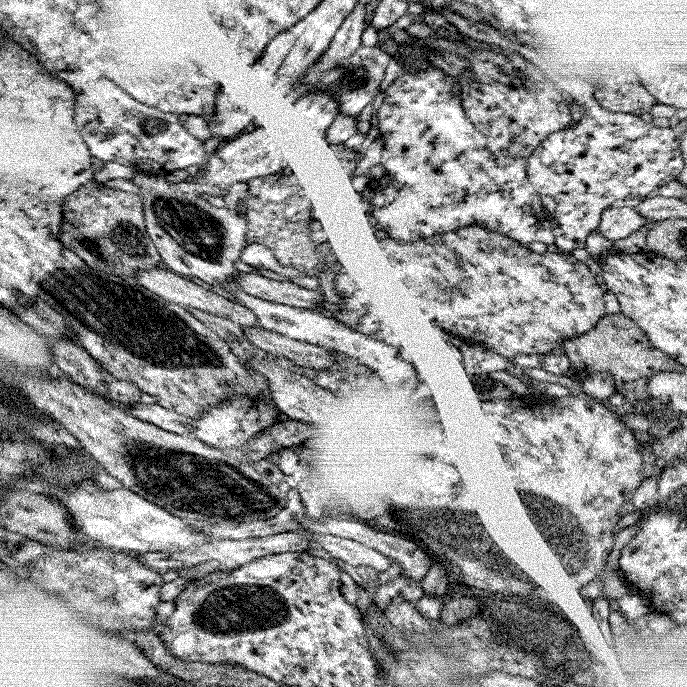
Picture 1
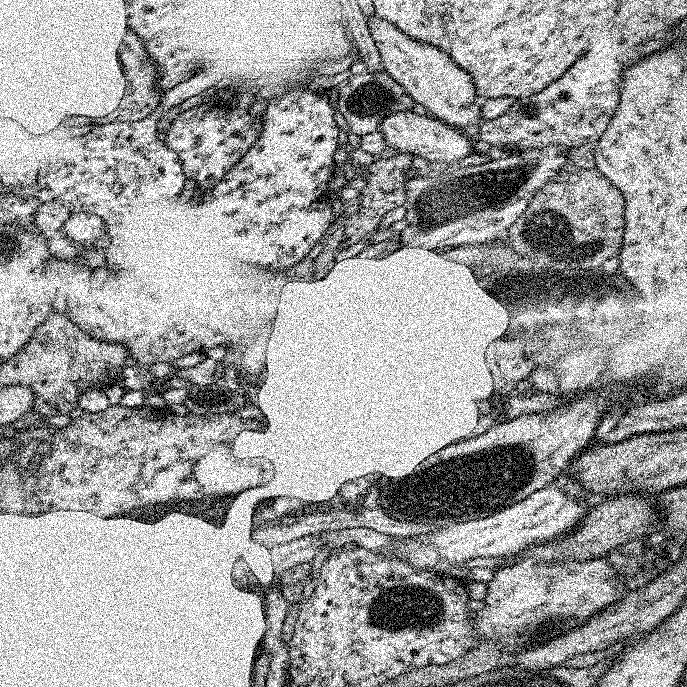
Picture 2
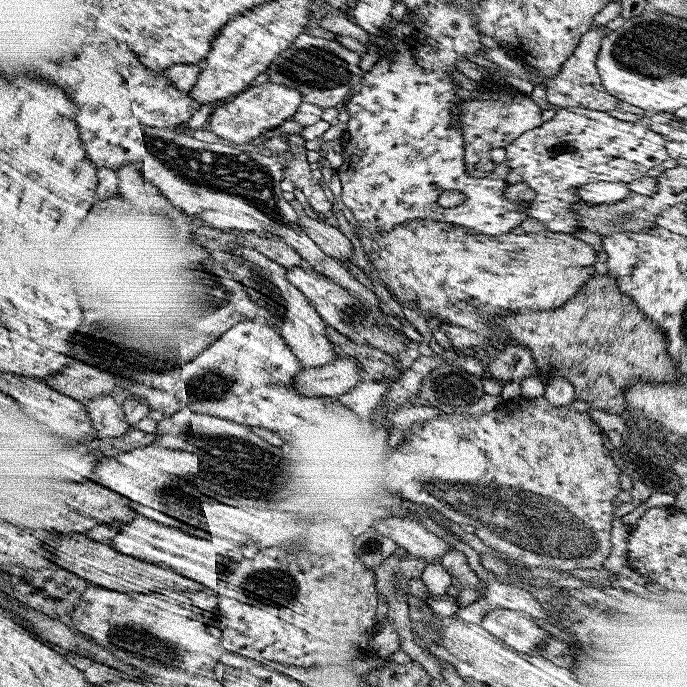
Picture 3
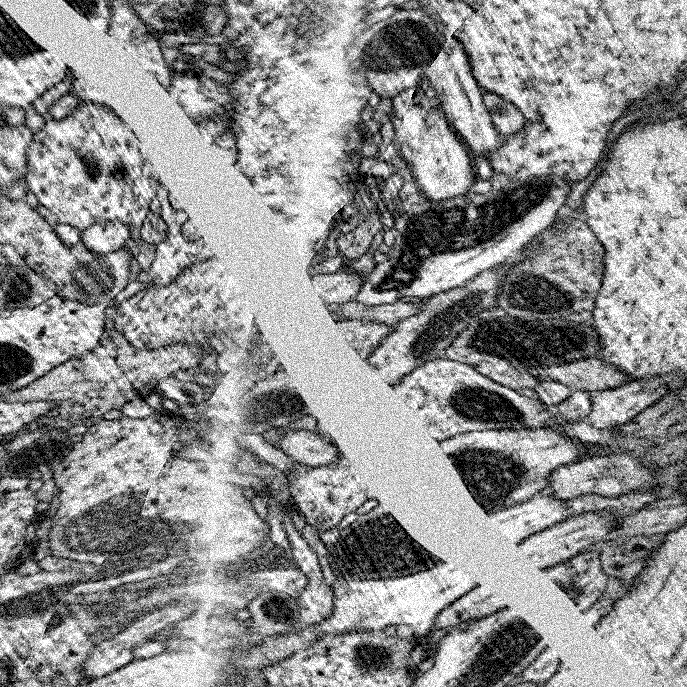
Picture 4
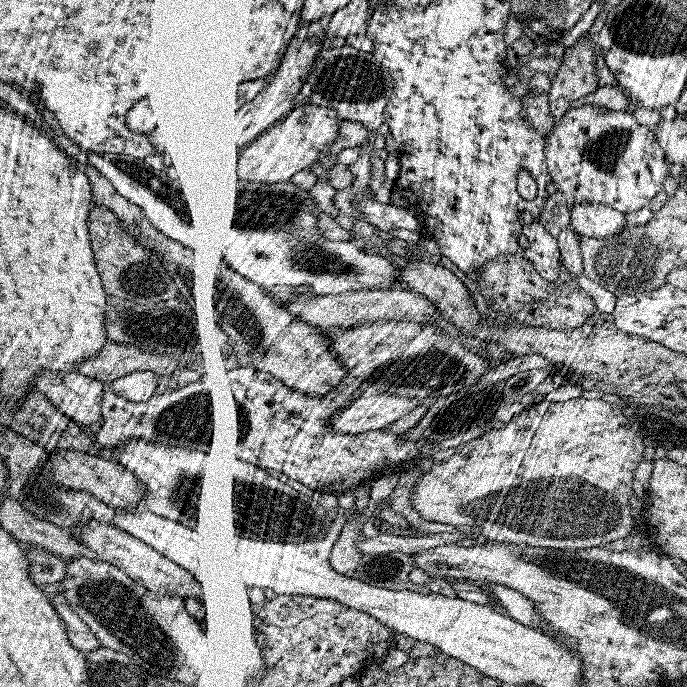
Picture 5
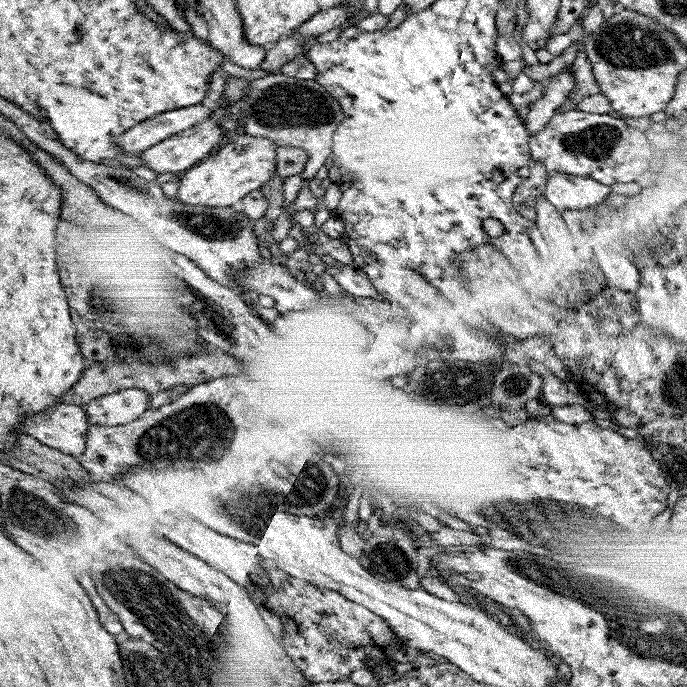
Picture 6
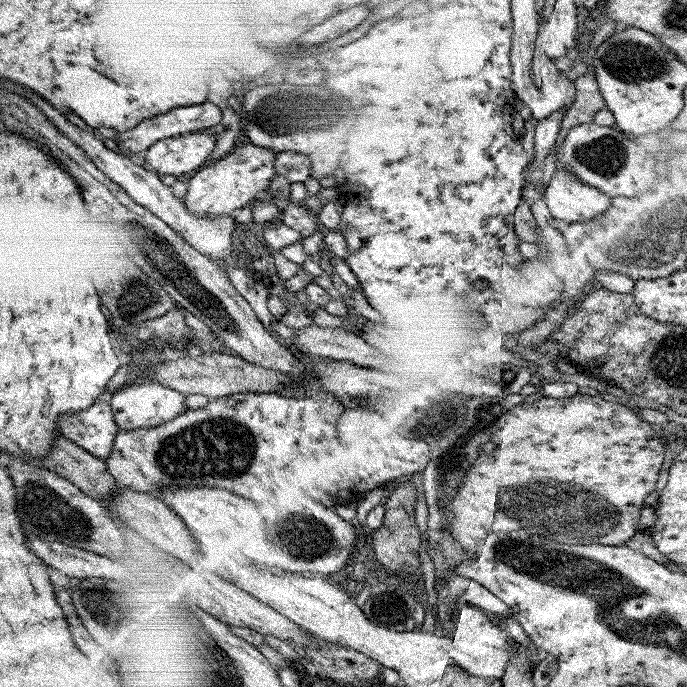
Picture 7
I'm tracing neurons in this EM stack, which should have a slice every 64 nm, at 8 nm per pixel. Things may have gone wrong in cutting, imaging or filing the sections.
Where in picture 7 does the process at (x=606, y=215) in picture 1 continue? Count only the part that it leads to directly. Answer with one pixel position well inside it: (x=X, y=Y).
(x=565, y=196)

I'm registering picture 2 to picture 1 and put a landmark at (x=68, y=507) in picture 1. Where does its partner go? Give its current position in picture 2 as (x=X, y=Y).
(x=600, y=505)

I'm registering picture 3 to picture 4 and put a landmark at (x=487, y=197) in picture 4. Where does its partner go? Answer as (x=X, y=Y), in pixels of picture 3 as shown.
(x=188, y=142)

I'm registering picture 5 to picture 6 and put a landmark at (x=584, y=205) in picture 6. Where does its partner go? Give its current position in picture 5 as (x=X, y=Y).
(x=597, y=231)

